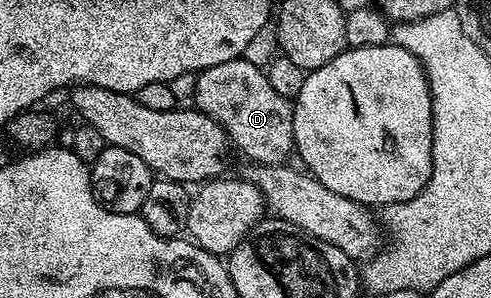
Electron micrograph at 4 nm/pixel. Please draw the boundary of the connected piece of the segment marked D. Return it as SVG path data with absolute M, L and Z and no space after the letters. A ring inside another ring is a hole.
M243 56L229 60L224 64L213 65L196 75L195 88L191 97L196 109L211 116L225 130L232 147L249 158L256 165L284 165L294 151L294 126L292 101L279 95L269 80L268 73L262 68L247 61Z

